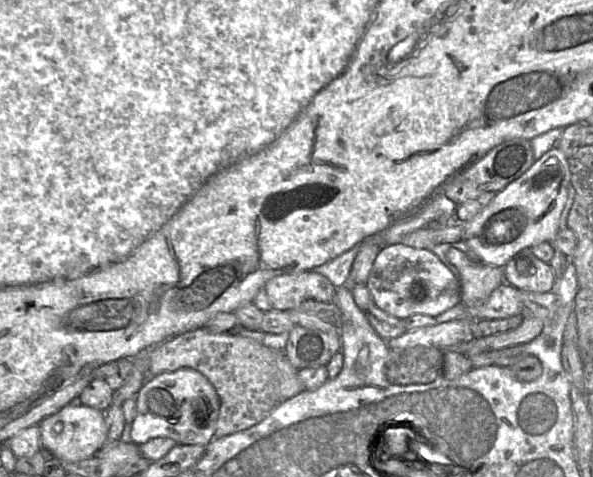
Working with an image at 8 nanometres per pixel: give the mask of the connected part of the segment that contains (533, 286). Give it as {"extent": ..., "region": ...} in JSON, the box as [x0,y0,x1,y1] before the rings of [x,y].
{"extent":[503,248,557,292],"region":[[[530,248],[514,255],[503,267],[503,272],[506,283],[530,292],[550,292],[557,280],[550,264],[537,258]]]}

